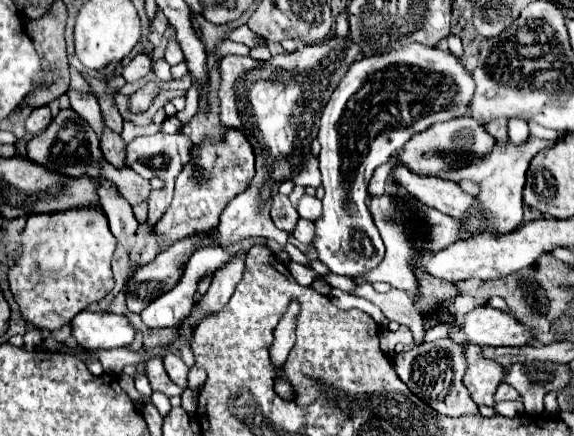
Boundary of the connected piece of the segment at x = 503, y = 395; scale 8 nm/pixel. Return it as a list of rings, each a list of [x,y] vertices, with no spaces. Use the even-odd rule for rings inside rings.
[[[502,382],[500,386],[498,386],[498,390],[496,390],[496,400],[500,402],[500,400],[516,400],[518,398],[518,392],[514,392],[514,388],[510,386],[510,384],[506,384],[506,382]]]

